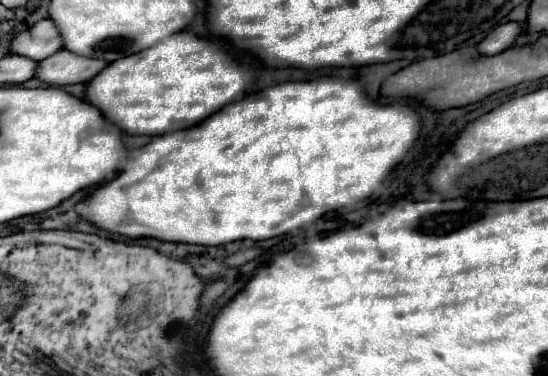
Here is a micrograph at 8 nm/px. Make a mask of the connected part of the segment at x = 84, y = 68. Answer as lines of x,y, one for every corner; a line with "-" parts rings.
66,49
58,51
56,55
50,55
48,59
40,61
36,67
36,79
50,83
50,85
72,85
72,83
84,83
96,75
96,71
104,69
104,61
88,59
74,55

